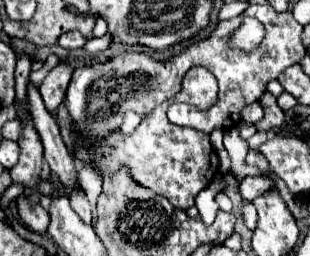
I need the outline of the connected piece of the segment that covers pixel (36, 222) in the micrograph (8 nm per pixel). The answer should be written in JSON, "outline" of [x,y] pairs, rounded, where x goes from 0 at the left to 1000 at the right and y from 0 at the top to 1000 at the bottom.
{"outline":[[[58,766],[52,773],[52,813],[58,813],[58,844],[65,859],[103,898],[103,906],[123,906],[123,914],[142,914],[148,906],[148,883],[155,883],[155,828],[135,813],[135,805],[110,805],[110,789],[97,789],[90,766]]]}

